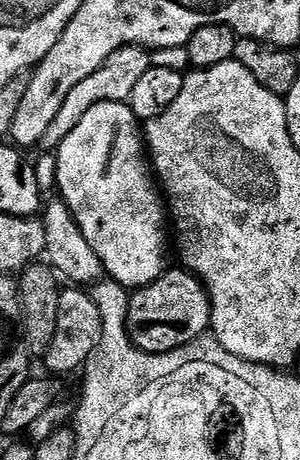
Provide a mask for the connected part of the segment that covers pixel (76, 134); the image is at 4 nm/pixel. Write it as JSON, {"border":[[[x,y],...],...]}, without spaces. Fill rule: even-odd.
{"border":[[[122,101],[89,107],[85,119],[69,131],[54,157],[58,196],[73,211],[81,235],[97,251],[106,276],[124,287],[156,281],[167,261],[169,213],[145,152],[141,123],[131,108]]]}

